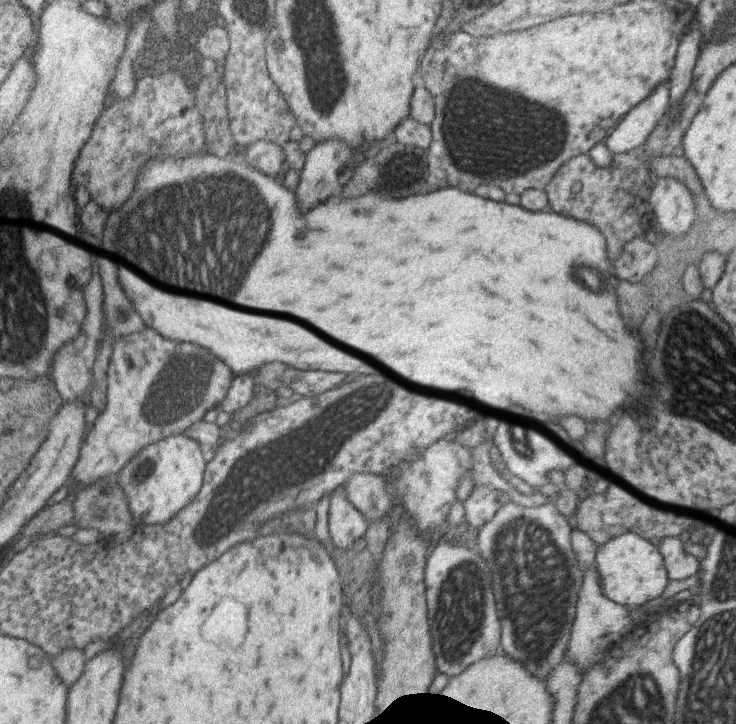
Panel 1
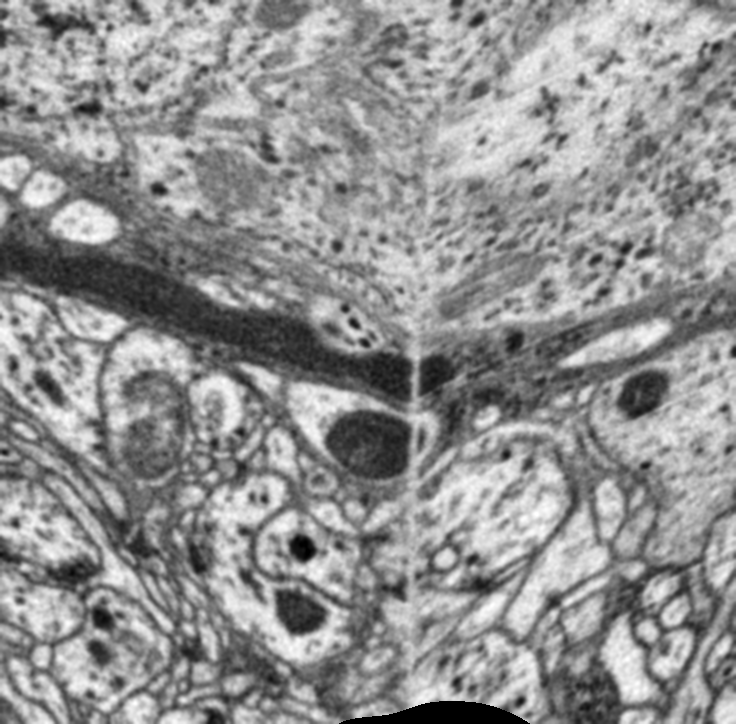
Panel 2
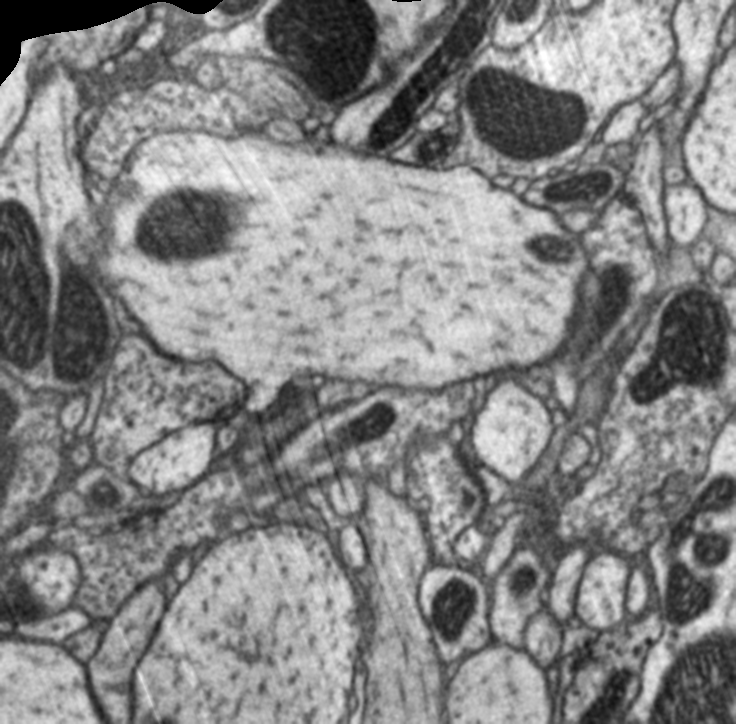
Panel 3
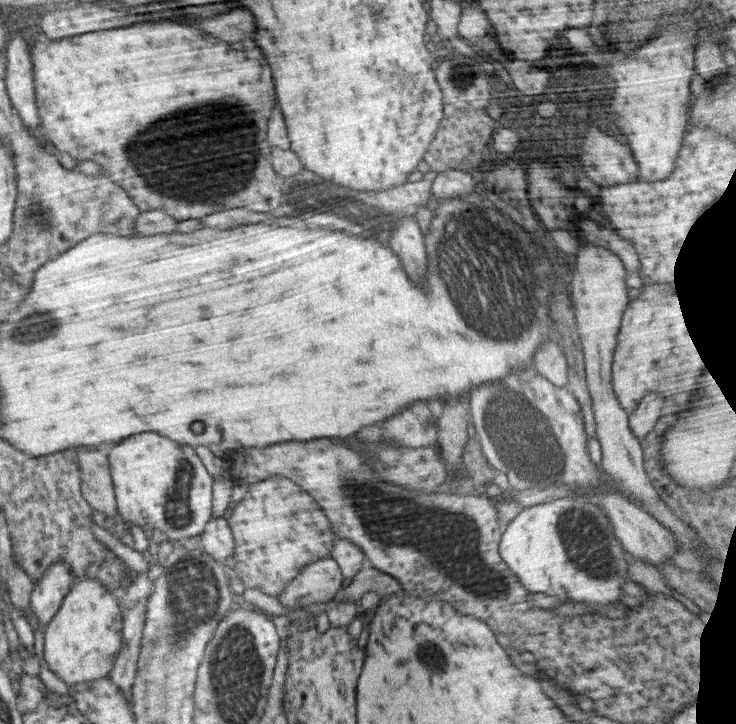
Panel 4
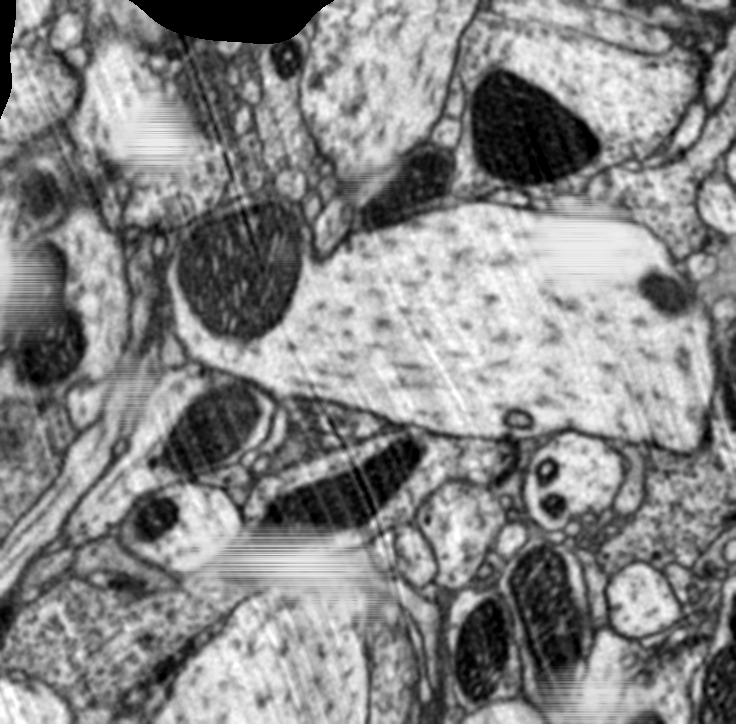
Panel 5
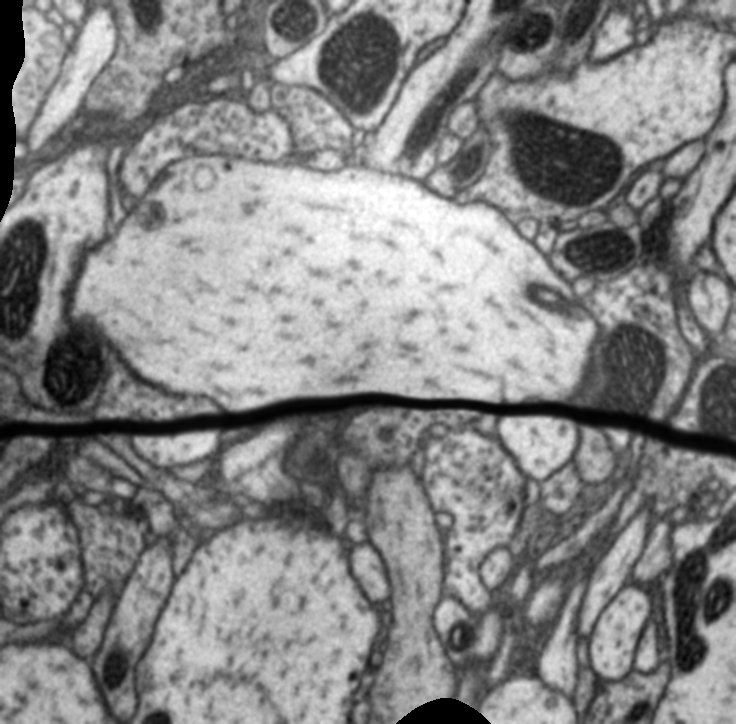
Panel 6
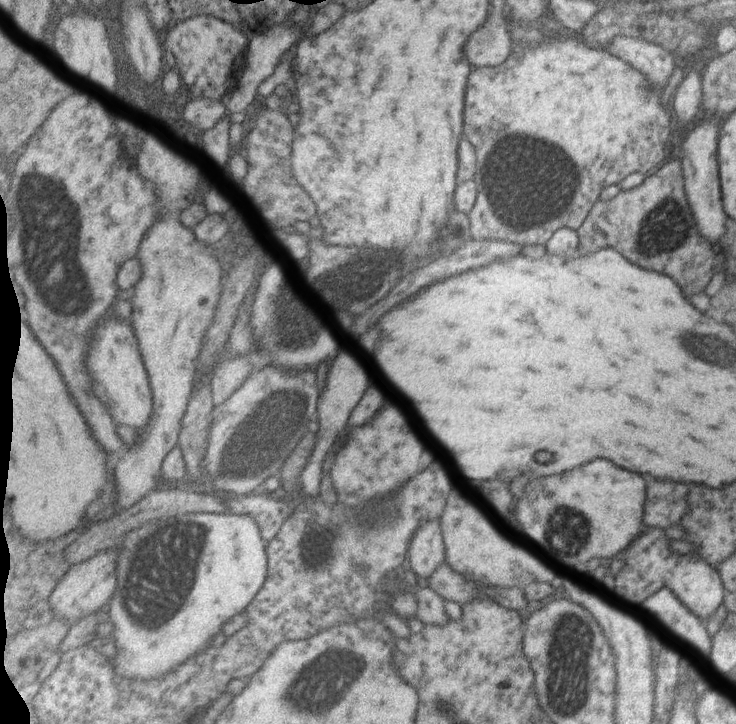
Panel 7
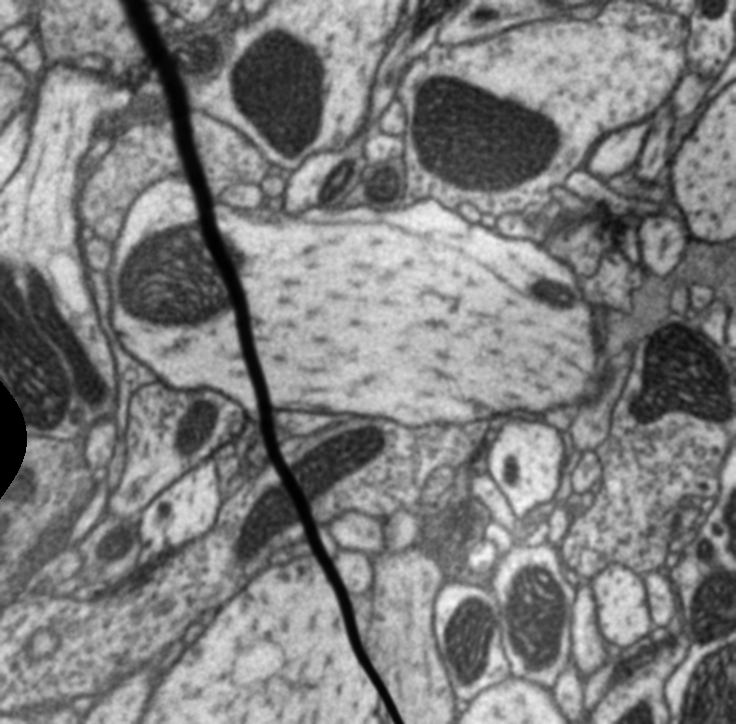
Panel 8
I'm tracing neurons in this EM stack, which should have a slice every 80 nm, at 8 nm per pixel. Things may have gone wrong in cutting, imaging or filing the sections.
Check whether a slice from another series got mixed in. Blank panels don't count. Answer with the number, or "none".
2

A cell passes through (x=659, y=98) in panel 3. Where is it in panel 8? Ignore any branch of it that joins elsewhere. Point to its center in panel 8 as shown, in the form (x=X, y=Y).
(x=689, y=92)

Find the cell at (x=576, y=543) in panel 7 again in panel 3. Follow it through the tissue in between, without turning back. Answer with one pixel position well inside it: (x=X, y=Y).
(x=511, y=433)

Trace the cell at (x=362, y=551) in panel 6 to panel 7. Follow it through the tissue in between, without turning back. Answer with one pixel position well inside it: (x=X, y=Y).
(x=427, y=553)

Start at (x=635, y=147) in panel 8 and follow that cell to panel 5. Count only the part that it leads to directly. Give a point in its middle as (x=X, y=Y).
(x=692, y=125)

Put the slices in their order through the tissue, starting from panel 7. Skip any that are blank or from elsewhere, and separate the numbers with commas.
7, 4, 5, 1, 8, 3, 6

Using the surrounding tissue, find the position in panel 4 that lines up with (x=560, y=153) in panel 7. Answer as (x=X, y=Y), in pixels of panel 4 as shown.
(x=167, y=130)

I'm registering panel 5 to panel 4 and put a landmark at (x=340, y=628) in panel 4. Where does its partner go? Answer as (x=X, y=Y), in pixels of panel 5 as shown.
(x=383, y=613)

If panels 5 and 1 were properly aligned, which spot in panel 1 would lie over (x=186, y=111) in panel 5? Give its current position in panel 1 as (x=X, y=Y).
(x=146, y=64)

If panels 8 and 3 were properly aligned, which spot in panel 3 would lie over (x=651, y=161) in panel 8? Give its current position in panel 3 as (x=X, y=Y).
(x=653, y=129)

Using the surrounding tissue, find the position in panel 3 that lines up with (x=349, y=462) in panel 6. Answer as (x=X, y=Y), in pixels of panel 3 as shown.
(x=337, y=456)

